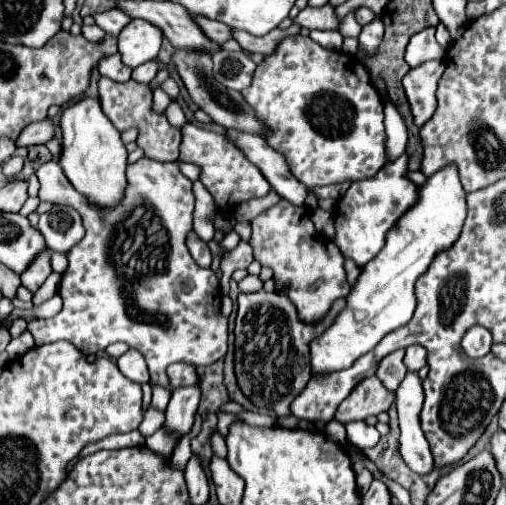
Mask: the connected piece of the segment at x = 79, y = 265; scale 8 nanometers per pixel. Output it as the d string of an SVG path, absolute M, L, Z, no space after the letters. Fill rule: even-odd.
M148 157L130 163L126 169L128 187L124 199L114 211L106 213L92 207L72 187L72 183L68 183L68 177L64 175L58 161L52 159L44 163L36 171L36 177L40 181L40 201L74 207L86 227L86 235L82 241L68 253L68 269L58 289L60 297L64 299L62 311L49 319L28 321L28 329L36 347L66 339L74 343L80 351L90 355L106 349L116 341L124 341L144 355L150 369L150 385L158 385L164 389L172 389L166 373L166 367L170 363L188 361L210 365L226 355L228 317L224 317L220 311L220 281L212 269L196 265L184 245L184 239L192 229L194 193L192 181L180 173L176 163L160 163Z

